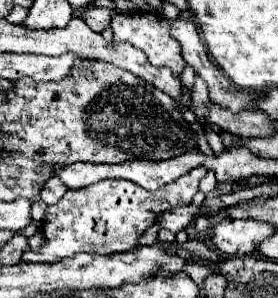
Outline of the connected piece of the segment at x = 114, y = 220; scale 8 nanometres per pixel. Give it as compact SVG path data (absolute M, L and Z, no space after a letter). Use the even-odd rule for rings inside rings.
M194 169L180 177L180 181L168 183L160 191L142 189L136 183L128 183L124 179L108 179L84 189L68 189L64 197L48 207L46 219L42 223L44 243L40 249L26 248L21 260L32 263L56 263L68 259L76 253L96 253L96 255L112 255L122 251L134 251L138 247L140 235L150 229L158 215L170 211L174 207L190 205L194 193L198 191L200 179L206 175L206 169Z

